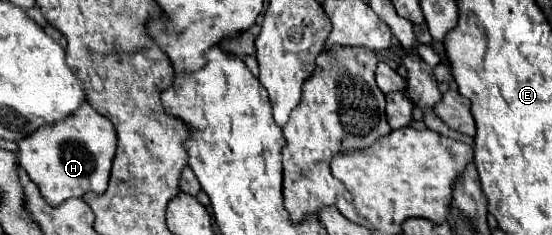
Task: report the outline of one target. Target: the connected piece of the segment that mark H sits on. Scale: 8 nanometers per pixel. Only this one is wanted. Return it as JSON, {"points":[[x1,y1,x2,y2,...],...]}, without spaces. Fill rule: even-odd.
{"points":[[84,103,74,115,40,127,26,139,20,139,18,147,18,163,38,185,42,197,56,207,70,197,82,197,86,191,106,191,112,159,116,155,116,131,104,115]]}

